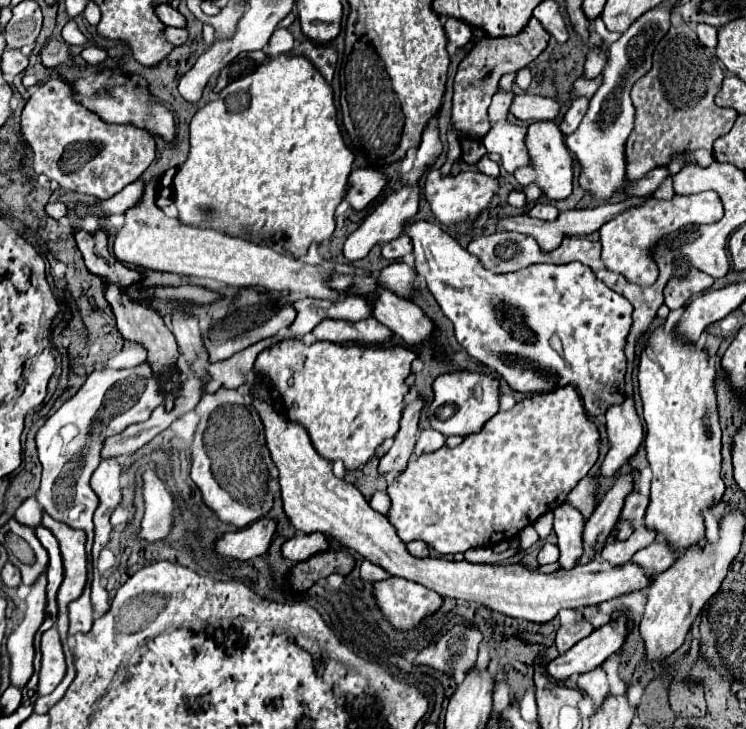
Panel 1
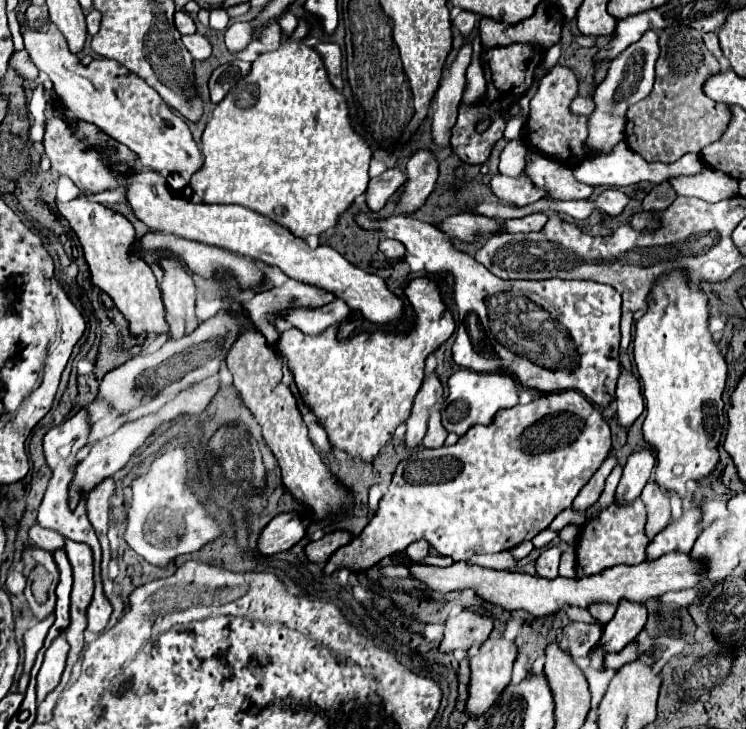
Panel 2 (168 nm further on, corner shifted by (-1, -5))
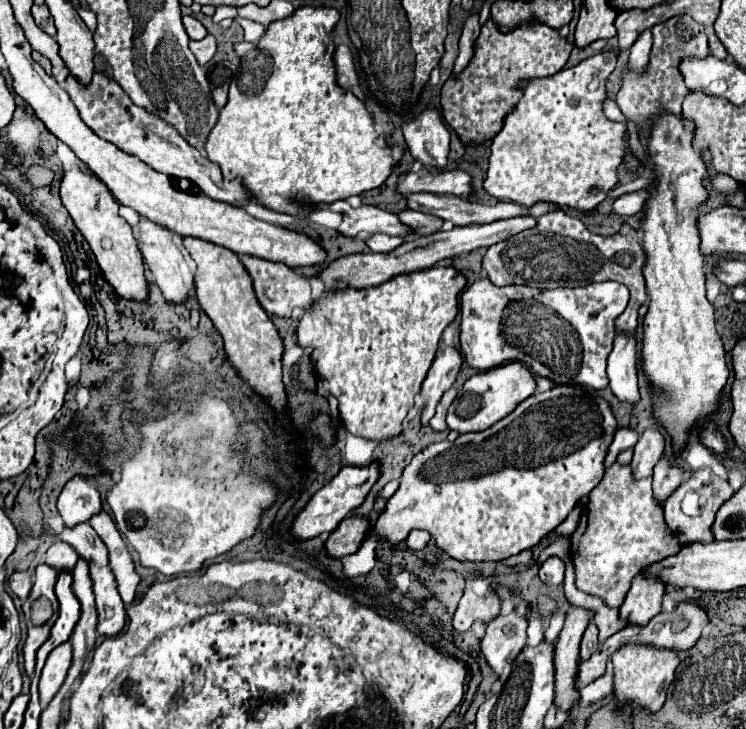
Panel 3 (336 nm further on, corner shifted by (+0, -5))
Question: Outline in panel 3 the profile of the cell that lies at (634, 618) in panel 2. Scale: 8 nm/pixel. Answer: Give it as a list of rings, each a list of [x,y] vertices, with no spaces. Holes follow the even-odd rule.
[[[635,575],[631,589],[619,609],[621,619],[645,625],[651,617],[661,613],[663,595],[665,595],[665,583],[659,583],[659,579],[643,579],[643,575]]]

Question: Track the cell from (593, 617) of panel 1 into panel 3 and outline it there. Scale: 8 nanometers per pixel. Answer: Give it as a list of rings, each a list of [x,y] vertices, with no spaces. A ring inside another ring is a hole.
[[[615,461],[611,467],[607,467],[603,481],[589,493],[589,501],[583,509],[579,527],[571,535],[571,559],[575,563],[575,583],[581,591],[605,599],[607,605],[621,607],[633,577],[643,567],[647,567],[647,563],[657,563],[659,559],[679,553],[679,547],[681,547],[679,539],[675,539],[675,535],[667,531],[667,523],[663,519],[663,507],[655,503],[651,491],[651,477],[637,481],[633,479],[631,465],[621,465]]]

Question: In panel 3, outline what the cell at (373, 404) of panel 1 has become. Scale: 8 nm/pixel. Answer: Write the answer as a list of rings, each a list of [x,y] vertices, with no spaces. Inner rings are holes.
[[[431,267],[393,277],[369,289],[325,291],[305,311],[297,327],[299,347],[313,347],[315,369],[327,379],[329,393],[339,401],[339,413],[349,433],[373,441],[401,433],[401,423],[435,359],[439,339],[459,311],[459,293],[465,285],[467,279],[455,267]]]

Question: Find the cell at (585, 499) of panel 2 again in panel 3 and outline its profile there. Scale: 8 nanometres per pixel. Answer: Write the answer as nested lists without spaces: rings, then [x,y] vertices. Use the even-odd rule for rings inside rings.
[[[621,427],[621,429],[617,429],[615,439],[613,439],[611,447],[609,447],[609,455],[607,455],[607,459],[605,459],[605,467],[609,467],[611,463],[615,463],[619,451],[633,447],[637,441],[639,441],[639,433],[637,433],[637,431],[629,429],[629,427]]]

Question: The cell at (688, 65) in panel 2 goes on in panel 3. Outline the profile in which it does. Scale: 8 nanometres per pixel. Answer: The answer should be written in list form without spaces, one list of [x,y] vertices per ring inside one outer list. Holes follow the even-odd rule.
[[[675,15],[675,17],[655,25],[651,31],[653,31],[653,49],[649,55],[647,69],[643,73],[635,73],[625,67],[623,85],[617,95],[617,105],[621,107],[623,115],[627,119],[635,121],[637,125],[641,125],[643,121],[653,121],[659,115],[659,111],[669,111],[669,113],[679,115],[681,101],[689,89],[685,87],[683,75],[679,73],[677,67],[683,57],[689,57],[689,55],[705,57],[709,53],[703,25],[695,23],[695,19],[691,19],[691,15]]]

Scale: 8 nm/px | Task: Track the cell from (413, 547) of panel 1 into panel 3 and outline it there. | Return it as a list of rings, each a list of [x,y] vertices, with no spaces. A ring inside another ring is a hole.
[[[417,529],[417,531],[411,531],[411,533],[409,533],[409,537],[407,537],[407,547],[409,547],[411,551],[421,551],[421,549],[425,549],[427,541],[429,541],[429,533],[423,531],[423,529]]]

